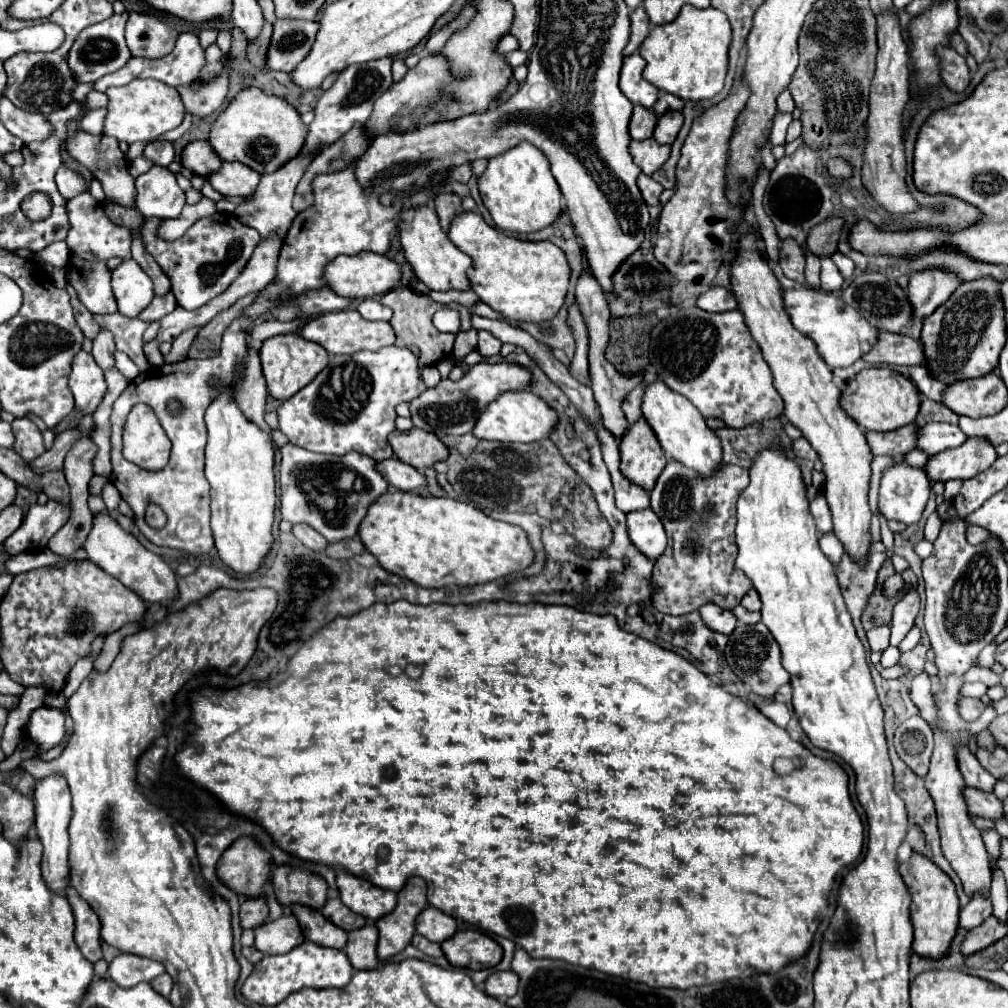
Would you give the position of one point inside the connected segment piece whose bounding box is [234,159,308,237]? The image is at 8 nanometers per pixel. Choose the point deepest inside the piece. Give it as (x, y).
(270, 208)

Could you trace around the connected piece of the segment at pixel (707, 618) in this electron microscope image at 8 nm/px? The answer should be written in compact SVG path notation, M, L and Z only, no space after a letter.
M708 603L708 605L700 607L698 611L700 611L704 623L706 623L710 629L718 631L718 633L730 635L730 633L734 631L734 627L736 627L736 615L734 615L732 611L728 611L728 609L720 609L718 605Z

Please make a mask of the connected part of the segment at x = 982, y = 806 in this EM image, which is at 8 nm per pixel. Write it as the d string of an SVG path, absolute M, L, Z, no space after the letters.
M964 789L964 799L968 805L968 811L976 817L986 817L990 821L998 821L1004 817L1002 801L994 793L982 793L978 789Z

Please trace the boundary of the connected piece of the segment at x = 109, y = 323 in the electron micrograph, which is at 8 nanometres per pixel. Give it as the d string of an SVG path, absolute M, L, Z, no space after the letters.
M112 313L112 315L94 315L96 323L102 329L108 329L114 335L114 343L116 349L126 353L138 367L140 371L146 371L146 363L144 363L144 351L142 351L142 333L146 331L148 323L140 321L140 319L126 319L120 313Z

